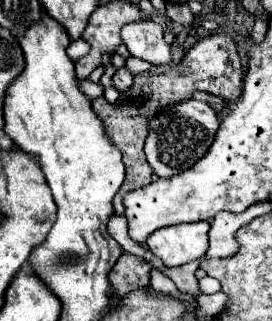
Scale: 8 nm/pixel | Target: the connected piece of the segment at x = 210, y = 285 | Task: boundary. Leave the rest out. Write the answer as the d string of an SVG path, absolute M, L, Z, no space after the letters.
M208 275L198 280L200 291L203 294L210 295L221 290L221 285L218 280Z

